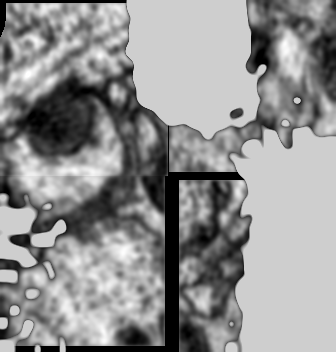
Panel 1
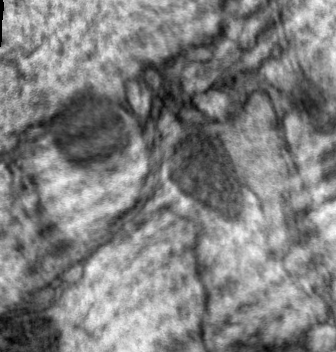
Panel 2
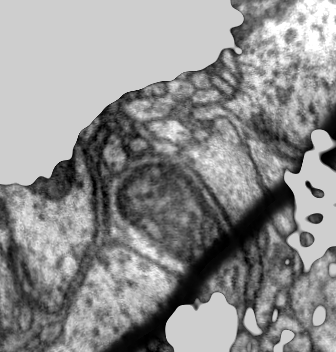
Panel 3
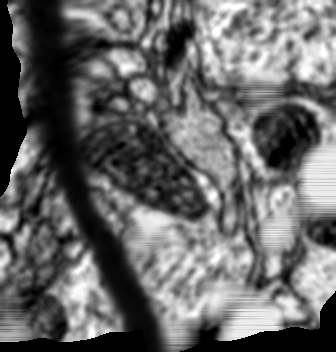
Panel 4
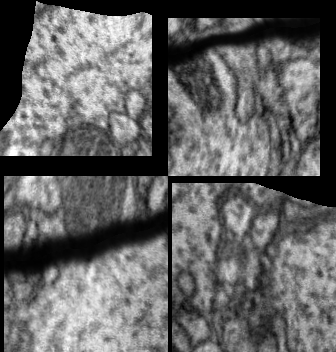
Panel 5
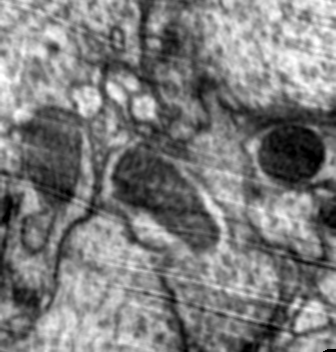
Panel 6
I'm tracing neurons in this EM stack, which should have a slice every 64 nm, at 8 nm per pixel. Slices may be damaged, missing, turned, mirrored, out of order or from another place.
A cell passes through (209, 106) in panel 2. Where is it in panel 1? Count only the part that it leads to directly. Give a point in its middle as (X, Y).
(207, 300)

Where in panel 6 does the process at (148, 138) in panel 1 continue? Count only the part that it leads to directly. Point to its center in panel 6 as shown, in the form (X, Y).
(112, 114)

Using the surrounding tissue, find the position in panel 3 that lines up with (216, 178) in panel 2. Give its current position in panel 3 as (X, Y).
(191, 222)

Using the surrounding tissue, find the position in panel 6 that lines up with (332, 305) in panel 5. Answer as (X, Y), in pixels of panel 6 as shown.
(262, 48)

